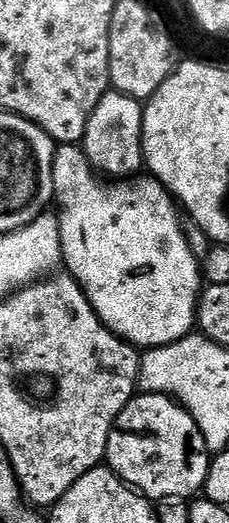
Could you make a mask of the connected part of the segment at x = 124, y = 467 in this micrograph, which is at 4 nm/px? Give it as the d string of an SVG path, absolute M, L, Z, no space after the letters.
M152 394L134 395L129 405L119 413L105 451L105 460L114 474L121 477L130 488L153 502L180 496L196 497L205 487L210 459L209 447L205 444L203 434L199 426L195 426L195 418L191 418L189 411L168 396Z

